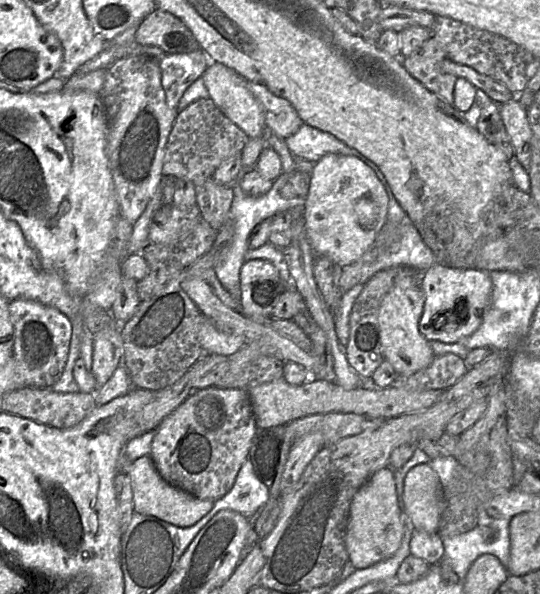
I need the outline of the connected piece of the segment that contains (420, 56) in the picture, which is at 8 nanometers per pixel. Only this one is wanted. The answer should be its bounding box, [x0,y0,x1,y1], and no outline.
[401,37,457,105]

